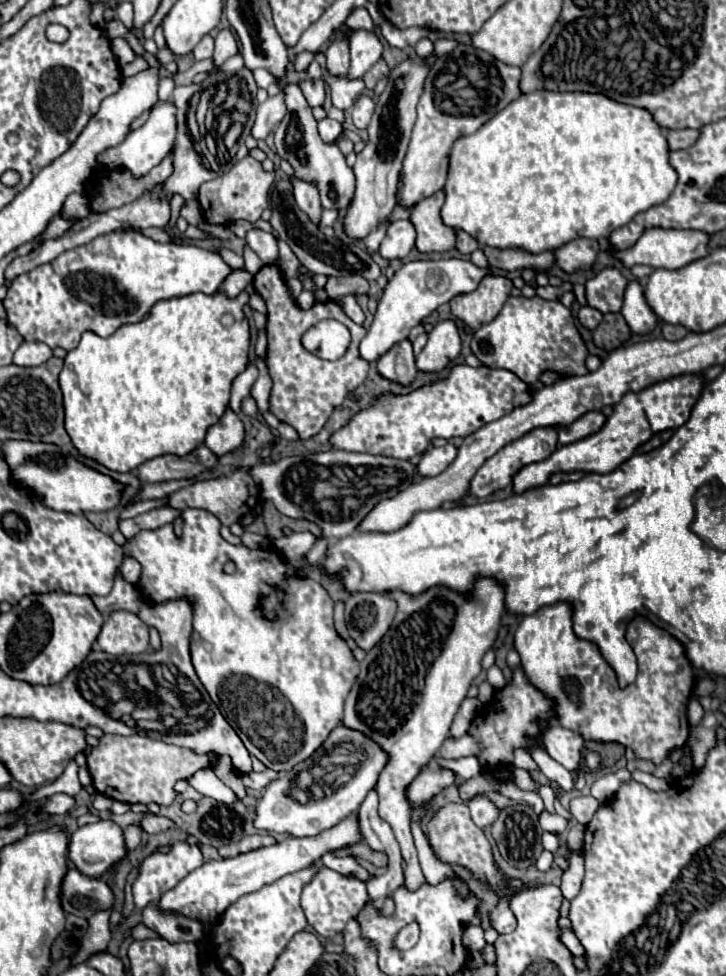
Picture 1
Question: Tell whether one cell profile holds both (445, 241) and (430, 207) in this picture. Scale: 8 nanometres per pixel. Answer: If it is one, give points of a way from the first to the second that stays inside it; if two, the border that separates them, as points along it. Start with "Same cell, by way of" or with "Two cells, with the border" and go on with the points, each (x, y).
Same cell, by way of (436, 225)

